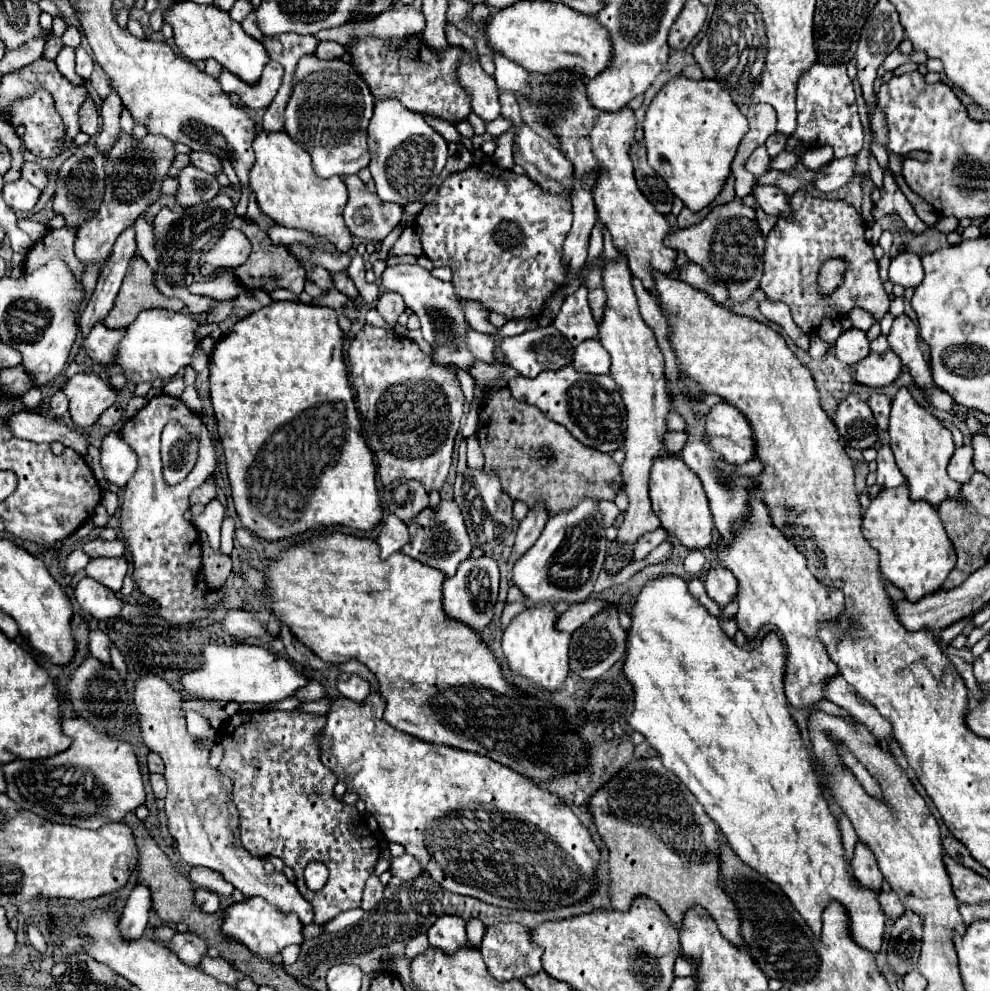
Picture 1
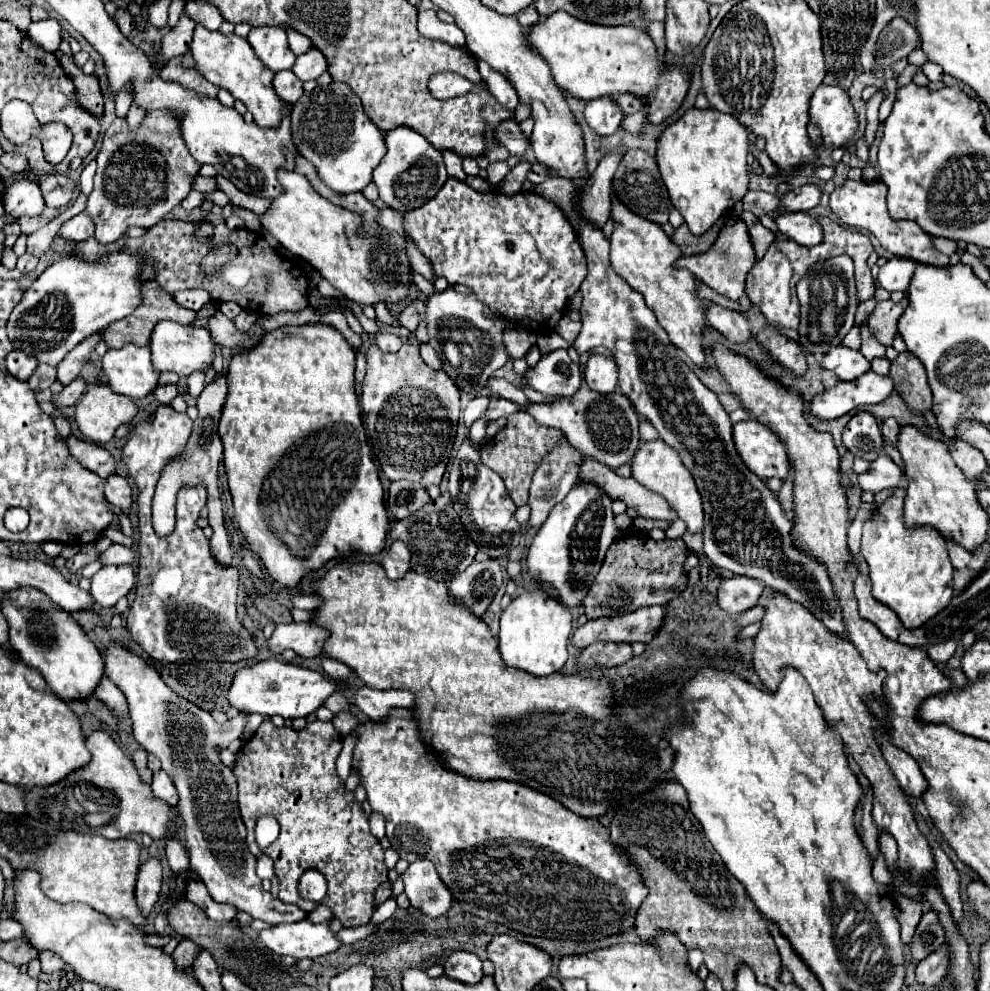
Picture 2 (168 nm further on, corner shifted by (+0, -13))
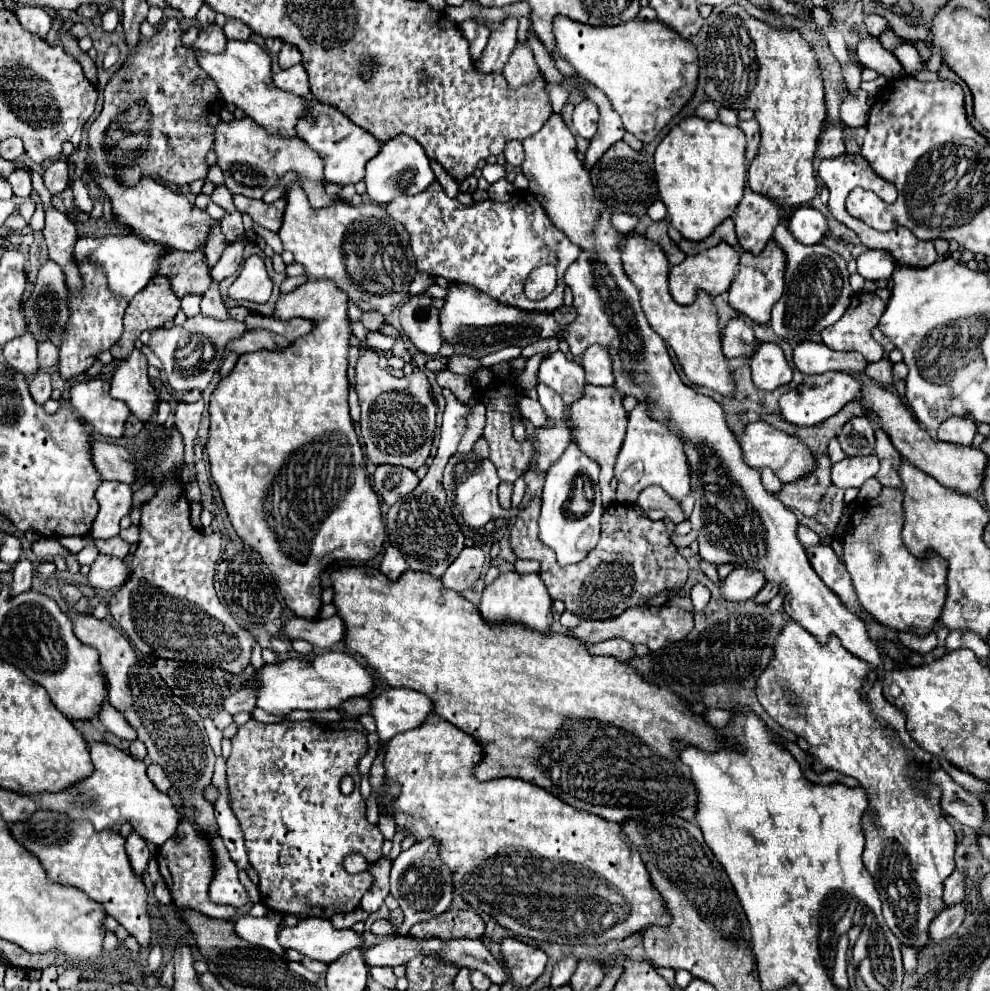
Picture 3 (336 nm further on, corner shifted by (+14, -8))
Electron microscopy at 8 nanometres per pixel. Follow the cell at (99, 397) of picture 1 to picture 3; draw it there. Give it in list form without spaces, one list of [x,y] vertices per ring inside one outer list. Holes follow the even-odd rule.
[[[108,380],[76,382],[70,390],[70,402],[72,410],[78,412],[94,432],[108,438],[122,438],[130,410],[110,396]]]

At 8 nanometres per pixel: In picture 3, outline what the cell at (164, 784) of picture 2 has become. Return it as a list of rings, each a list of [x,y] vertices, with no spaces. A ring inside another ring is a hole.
[[[150,764],[150,766],[148,766],[148,776],[150,776],[150,780],[156,784],[158,790],[162,790],[162,792],[168,792],[168,790],[170,790],[172,784],[170,784],[170,780],[168,780],[168,776],[166,776],[166,772],[164,772],[162,766]]]

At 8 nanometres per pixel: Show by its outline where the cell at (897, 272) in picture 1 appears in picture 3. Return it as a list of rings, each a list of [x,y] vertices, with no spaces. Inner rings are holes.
[[[866,250],[856,258],[858,274],[866,280],[888,280],[896,268],[892,256],[882,250]]]

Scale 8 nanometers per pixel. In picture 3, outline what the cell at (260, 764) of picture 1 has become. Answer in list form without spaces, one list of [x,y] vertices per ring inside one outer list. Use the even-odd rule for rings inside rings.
[[[248,720],[246,724],[240,726],[238,734],[232,738],[232,754],[228,758],[228,786],[230,786],[230,794],[232,794],[232,810],[236,814],[236,818],[240,820],[240,826],[242,826],[242,832],[244,832],[244,840],[246,840],[246,852],[248,852],[248,860],[250,860],[250,866],[258,872],[258,878],[260,878],[260,896],[262,896],[262,902],[268,910],[272,912],[280,912],[280,914],[294,914],[296,918],[314,918],[314,916],[322,916],[322,918],[332,918],[334,914],[348,914],[352,910],[358,908],[362,896],[366,890],[370,890],[372,886],[372,876],[370,872],[360,872],[360,874],[344,874],[344,856],[346,854],[352,854],[352,852],[360,852],[364,854],[366,862],[368,864],[374,864],[380,860],[382,856],[382,842],[384,842],[384,836],[382,832],[378,830],[378,826],[370,824],[366,820],[366,802],[364,798],[360,796],[360,788],[358,788],[358,782],[360,782],[360,774],[358,774],[358,760],[366,754],[368,750],[368,742],[366,742],[366,736],[358,730],[352,730],[352,728],[332,728],[328,724],[320,724],[320,722],[310,722],[310,720],[304,720],[304,722],[292,722],[292,720],[282,720],[278,724],[262,724],[258,720]],[[344,774],[352,774],[354,780],[356,780],[356,788],[352,794],[344,796],[340,792],[340,778]]]

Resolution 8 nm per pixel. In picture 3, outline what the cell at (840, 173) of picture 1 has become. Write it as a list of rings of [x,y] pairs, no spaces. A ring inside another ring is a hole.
[[[746,190],[734,216],[740,250],[760,254],[768,240],[772,240],[774,228],[780,224],[780,220],[782,204]]]

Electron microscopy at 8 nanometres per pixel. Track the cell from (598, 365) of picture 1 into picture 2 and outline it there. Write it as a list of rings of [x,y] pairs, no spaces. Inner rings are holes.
[[[600,353],[590,355],[590,359],[584,367],[584,381],[588,383],[590,389],[594,389],[598,393],[612,393],[618,385],[616,363]]]

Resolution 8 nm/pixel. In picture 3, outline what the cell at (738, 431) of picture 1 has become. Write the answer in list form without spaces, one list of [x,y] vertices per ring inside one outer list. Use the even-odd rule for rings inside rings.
[[[756,420],[746,426],[744,434],[740,436],[740,446],[742,446],[746,462],[750,462],[754,468],[764,468],[764,466],[772,468],[774,474],[786,484],[806,478],[816,468],[816,460],[804,442],[796,440],[794,436],[790,436],[790,434],[762,422],[762,420]]]

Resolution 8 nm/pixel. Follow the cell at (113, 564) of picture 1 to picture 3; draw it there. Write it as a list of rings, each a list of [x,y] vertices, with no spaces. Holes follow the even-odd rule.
[[[100,554],[90,566],[88,580],[98,590],[114,590],[114,588],[120,588],[128,580],[128,574],[130,570],[124,560]]]

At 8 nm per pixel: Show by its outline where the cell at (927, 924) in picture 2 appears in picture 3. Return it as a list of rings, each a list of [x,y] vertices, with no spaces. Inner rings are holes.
[[[956,870],[944,884],[944,904],[950,906],[950,904],[956,904],[958,900],[964,900],[964,872],[962,870]]]

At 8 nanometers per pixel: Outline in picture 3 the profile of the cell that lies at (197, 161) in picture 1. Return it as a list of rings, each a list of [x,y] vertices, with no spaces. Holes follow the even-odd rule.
[[[234,196],[234,204],[236,204],[238,212],[250,214],[256,224],[268,228],[270,232],[278,232],[278,228],[282,224],[284,208],[286,208],[286,198],[280,198],[272,204],[266,204],[262,200],[250,200],[246,196]]]

